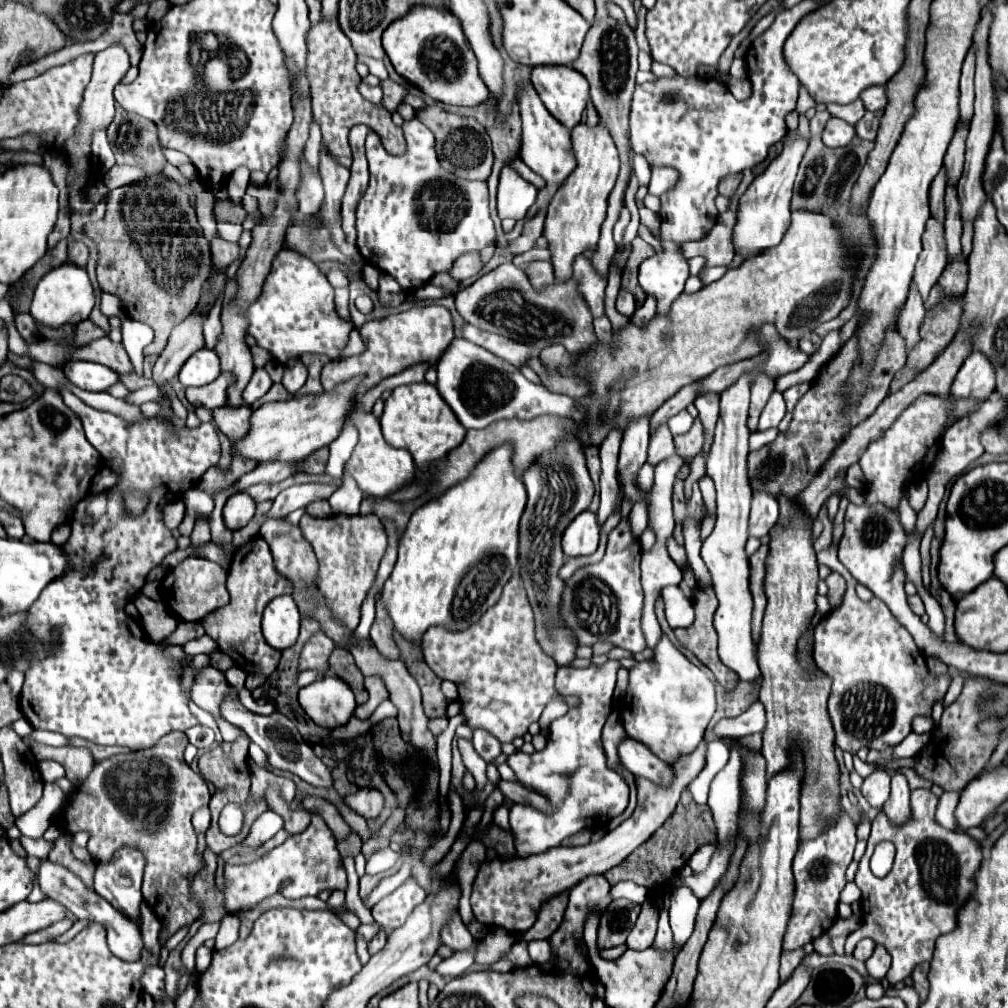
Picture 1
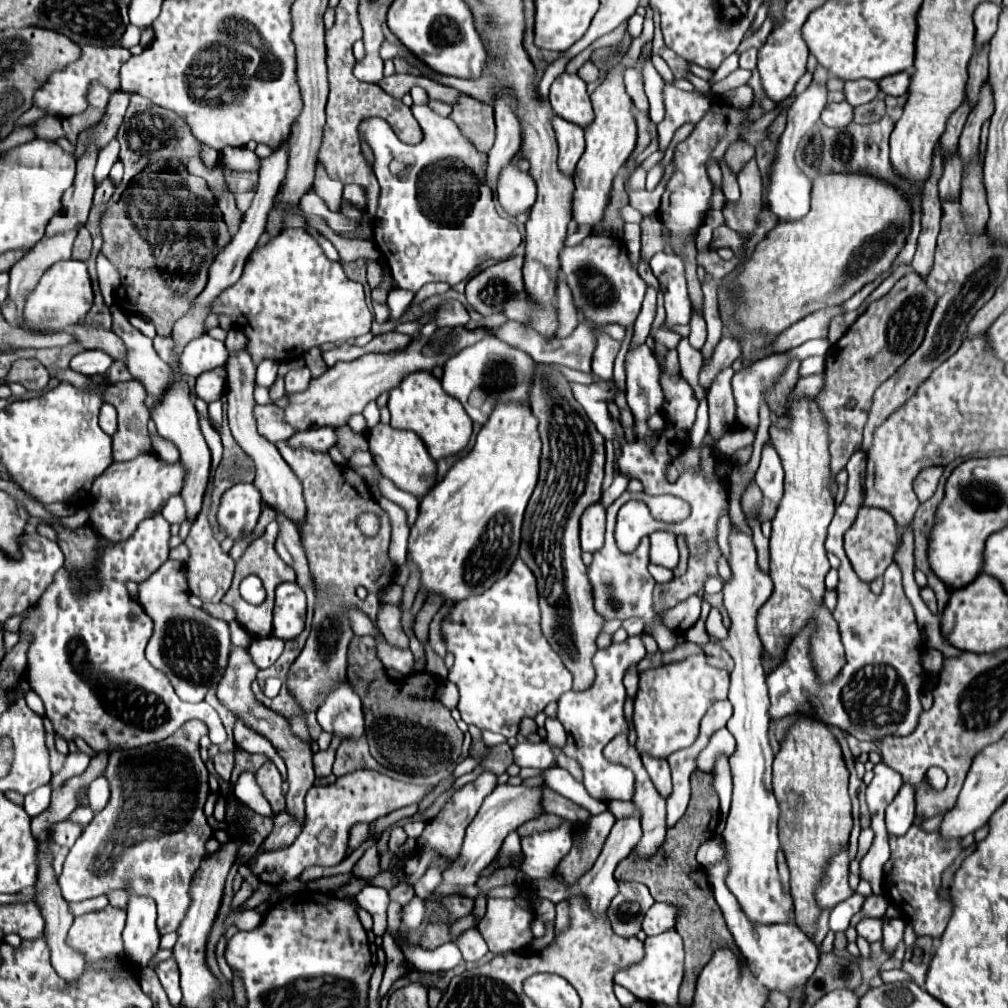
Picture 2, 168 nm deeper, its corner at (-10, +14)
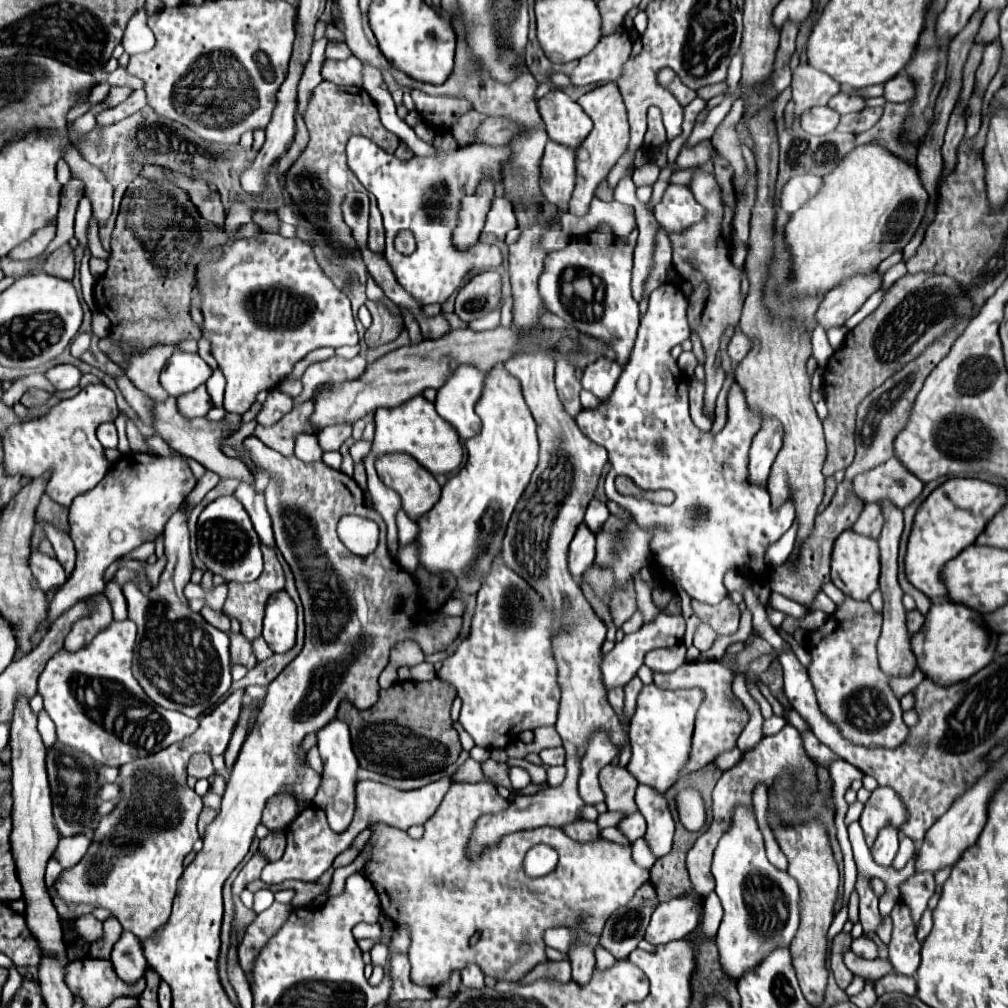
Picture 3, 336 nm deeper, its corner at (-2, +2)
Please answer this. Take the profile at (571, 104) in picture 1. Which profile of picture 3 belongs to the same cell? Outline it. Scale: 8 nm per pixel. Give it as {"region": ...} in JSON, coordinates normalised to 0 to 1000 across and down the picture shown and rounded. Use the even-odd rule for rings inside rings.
{"region":[[[557,89],[543,91],[533,101],[533,105],[541,121],[545,139],[553,143],[572,147],[588,127],[588,121],[578,111],[578,107]]]}

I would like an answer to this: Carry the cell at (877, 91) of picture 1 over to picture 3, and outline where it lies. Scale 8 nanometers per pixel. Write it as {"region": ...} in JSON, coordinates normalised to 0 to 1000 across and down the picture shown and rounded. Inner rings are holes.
{"region":[[[890,73],[882,81],[878,81],[878,97],[880,101],[900,101],[908,95],[908,83],[904,75]]]}

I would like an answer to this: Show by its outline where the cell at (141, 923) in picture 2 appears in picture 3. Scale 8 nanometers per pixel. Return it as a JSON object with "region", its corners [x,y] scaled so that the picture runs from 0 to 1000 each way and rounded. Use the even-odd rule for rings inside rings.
{"region":[[[122,925],[118,935],[112,938],[110,954],[112,954],[116,968],[122,974],[134,976],[136,972],[140,972],[144,966],[146,954],[142,950],[138,931],[134,931],[134,927],[130,927],[130,925]]]}

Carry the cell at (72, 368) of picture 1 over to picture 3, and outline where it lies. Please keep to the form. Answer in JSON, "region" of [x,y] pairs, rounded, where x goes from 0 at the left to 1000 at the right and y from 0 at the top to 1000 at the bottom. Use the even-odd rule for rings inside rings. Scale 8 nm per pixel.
{"region":[[[61,361],[61,363],[49,365],[45,369],[45,373],[57,387],[68,387],[68,385],[74,385],[78,381],[80,367],[72,361]]]}

